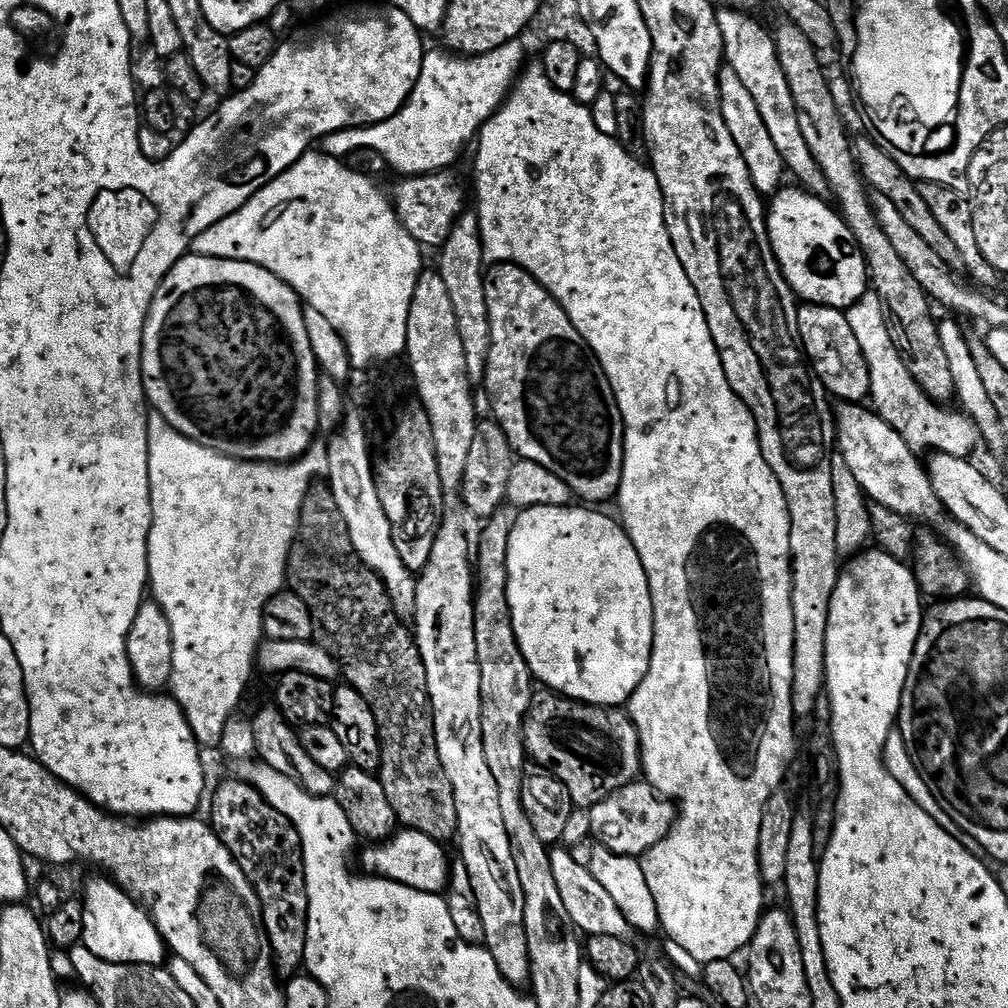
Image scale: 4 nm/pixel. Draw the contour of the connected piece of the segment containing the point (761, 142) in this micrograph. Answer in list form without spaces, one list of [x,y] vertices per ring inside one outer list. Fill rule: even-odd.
[[[727,66],[720,70],[720,101],[722,118],[726,118],[726,127],[730,129],[742,158],[746,158],[746,170],[750,170],[754,186],[760,191],[761,197],[771,197],[780,191],[786,180],[782,154],[778,154],[778,146],[774,146],[770,133],[766,131],[766,122],[762,122],[762,113],[758,111],[754,97],[746,91],[746,86],[738,79],[738,74],[734,74],[734,70]]]

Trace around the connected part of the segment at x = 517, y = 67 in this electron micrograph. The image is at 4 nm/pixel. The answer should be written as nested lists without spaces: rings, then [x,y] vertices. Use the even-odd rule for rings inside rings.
[[[511,40],[490,54],[466,57],[425,51],[420,77],[406,103],[388,120],[355,129],[351,143],[378,150],[389,169],[404,178],[451,169],[460,151],[479,137],[480,128],[508,99],[525,63],[522,45]]]

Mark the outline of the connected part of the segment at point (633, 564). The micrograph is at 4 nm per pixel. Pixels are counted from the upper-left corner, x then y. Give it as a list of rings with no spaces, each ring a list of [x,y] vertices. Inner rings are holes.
[[[534,506],[512,520],[508,567],[508,601],[514,634],[533,677],[561,696],[603,708],[627,705],[646,678],[654,646],[654,602],[650,582],[623,524],[592,506]]]

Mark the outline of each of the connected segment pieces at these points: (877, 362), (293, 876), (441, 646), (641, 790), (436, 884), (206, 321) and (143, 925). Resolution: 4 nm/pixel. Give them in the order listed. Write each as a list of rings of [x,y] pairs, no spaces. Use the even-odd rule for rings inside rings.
[[[874,290],[865,292],[864,297],[853,308],[847,309],[850,330],[854,330],[854,338],[858,338],[858,346],[862,346],[866,366],[870,370],[870,404],[877,416],[902,438],[915,452],[934,451],[958,458],[968,458],[973,454],[982,437],[975,421],[964,412],[946,410],[943,405],[932,401],[918,386],[913,375],[906,366],[904,356],[896,346],[890,321],[885,313],[880,295]]]
[[[225,779],[225,784],[216,788],[216,797],[212,800],[210,823],[218,838],[234,854],[238,866],[250,878],[258,894],[258,902],[264,919],[264,929],[268,932],[268,941],[272,943],[272,955],[277,973],[281,977],[291,978],[304,968],[306,954],[306,930],[308,929],[307,882],[304,877],[303,844],[298,830],[257,790],[242,781]]]
[[[448,514],[440,521],[440,529],[434,538],[434,550],[430,550],[430,562],[418,573],[416,581],[416,614],[414,617],[414,635],[416,645],[422,654],[422,662],[426,666],[426,682],[428,697],[432,703],[434,718],[434,734],[438,742],[438,758],[442,758],[442,770],[446,770],[446,778],[450,778],[450,786],[454,790],[454,802],[458,806],[458,826],[456,836],[460,840],[459,859],[470,874],[470,882],[474,882],[474,898],[478,898],[478,914],[482,914],[482,930],[484,931],[483,947],[498,962],[498,970],[511,984],[524,986],[532,979],[530,966],[530,942],[526,938],[526,898],[522,894],[522,881],[518,879],[518,866],[514,866],[514,850],[510,846],[510,834],[506,834],[506,825],[502,818],[502,806],[498,803],[498,782],[494,782],[494,774],[490,774],[490,766],[486,763],[486,750],[482,746],[482,670],[478,666],[477,643],[474,642],[474,614],[476,613],[476,598],[474,595],[474,554],[467,548],[466,535],[459,515]]]
[[[633,782],[622,786],[589,811],[591,839],[599,847],[614,854],[643,858],[676,824],[678,808],[673,801],[665,800],[647,782]]]
[[[413,828],[400,830],[391,838],[373,843],[360,856],[360,864],[365,873],[382,876],[402,886],[410,886],[423,892],[443,893],[448,886],[450,859],[444,853],[445,845]]]
[[[189,254],[166,274],[156,291],[154,302],[148,311],[144,327],[144,345],[142,346],[142,374],[144,375],[144,395],[151,407],[170,422],[186,438],[198,442],[215,452],[225,452],[238,460],[262,460],[266,464],[286,464],[295,462],[312,447],[321,431],[319,426],[319,382],[322,377],[320,365],[314,358],[310,346],[310,334],[306,334],[305,305],[293,288],[286,286],[282,278],[270,274],[262,266],[250,262],[238,262],[234,258],[222,256],[198,256]]]
[[[103,879],[90,881],[82,893],[84,902],[84,939],[82,944],[88,947],[92,954],[96,954],[100,959],[105,959],[108,963],[163,965],[166,945],[163,938],[160,937],[160,932],[156,929],[156,923],[148,915],[148,909],[133,900],[124,889],[119,888],[115,880]]]

